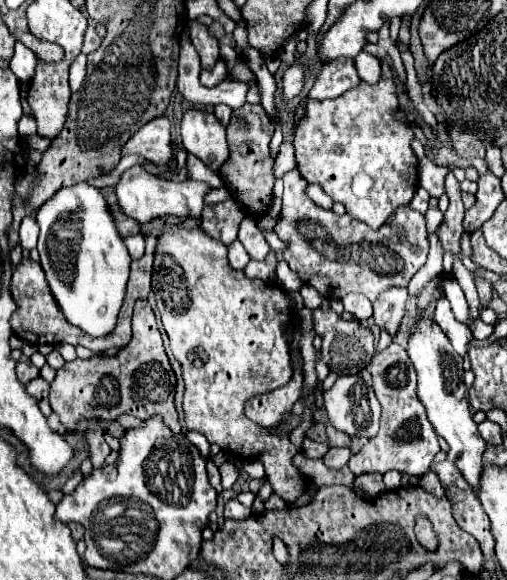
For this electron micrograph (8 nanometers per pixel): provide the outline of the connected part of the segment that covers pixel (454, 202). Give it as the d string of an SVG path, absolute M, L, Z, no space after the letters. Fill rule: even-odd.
M452 171L445 179L445 193L449 197L449 206L444 212L444 220L438 226L438 238L446 252L460 252L460 236L464 233L463 220L465 208L460 194L460 185Z

